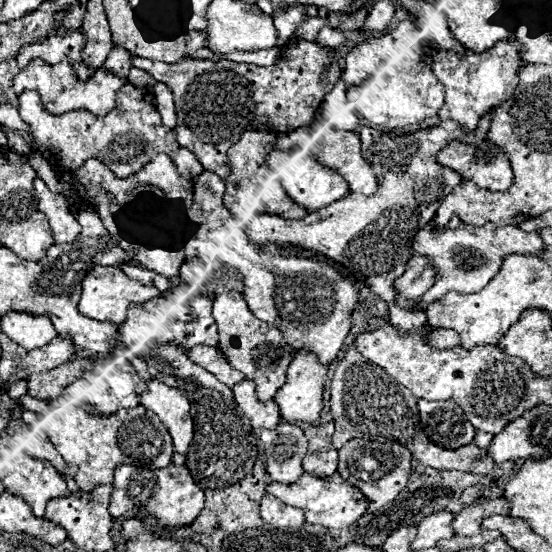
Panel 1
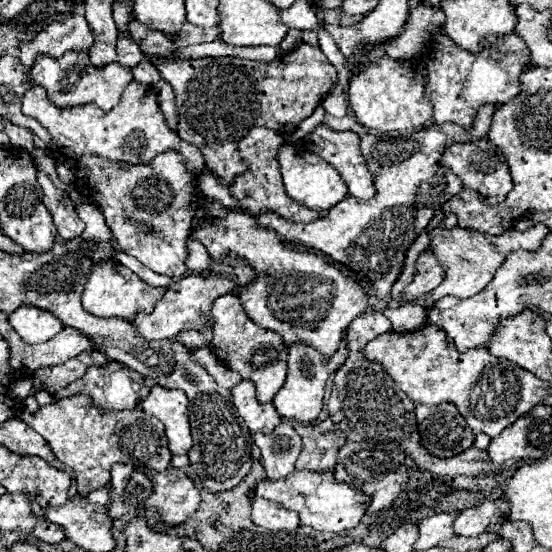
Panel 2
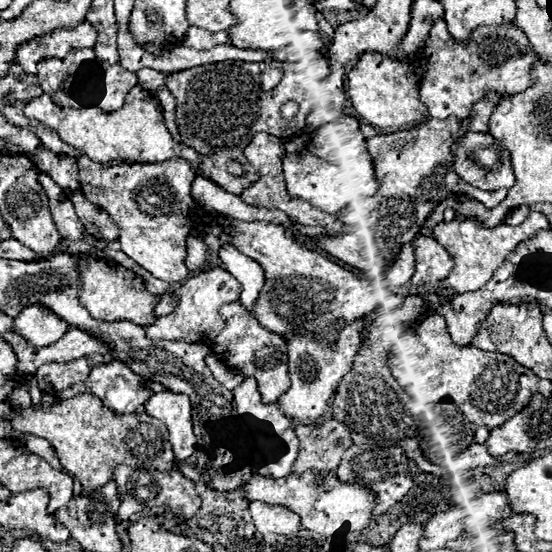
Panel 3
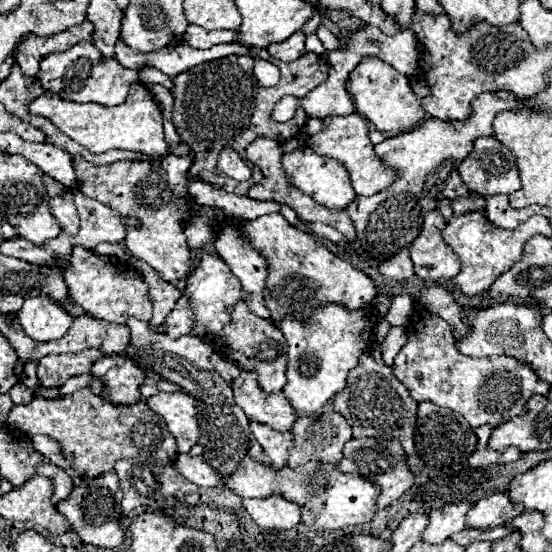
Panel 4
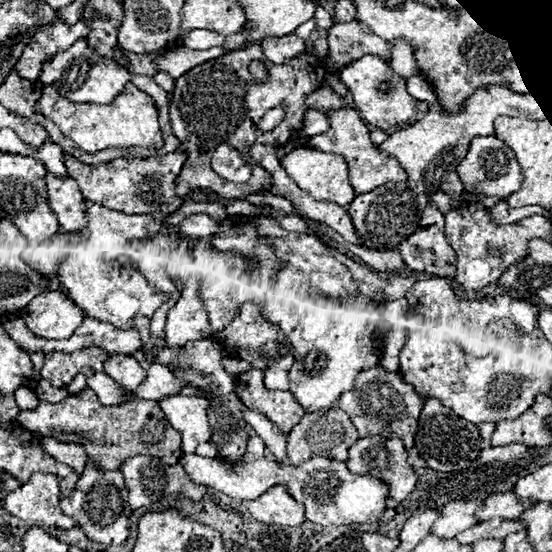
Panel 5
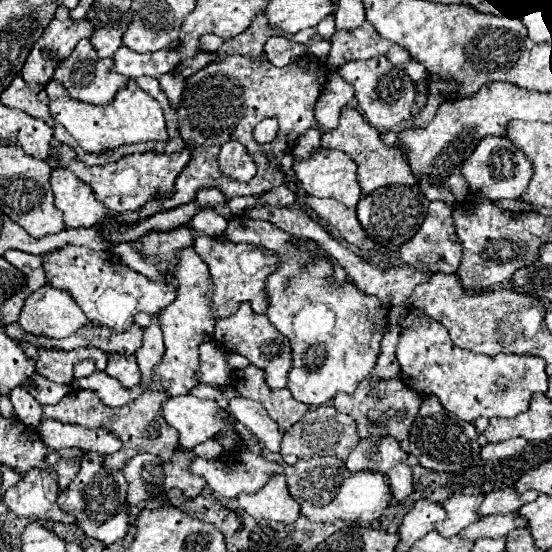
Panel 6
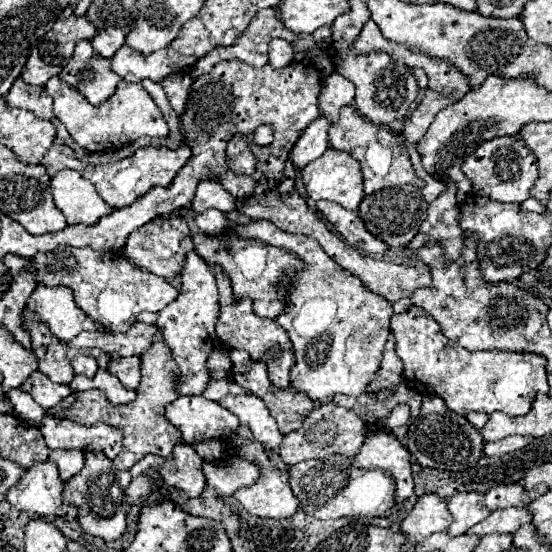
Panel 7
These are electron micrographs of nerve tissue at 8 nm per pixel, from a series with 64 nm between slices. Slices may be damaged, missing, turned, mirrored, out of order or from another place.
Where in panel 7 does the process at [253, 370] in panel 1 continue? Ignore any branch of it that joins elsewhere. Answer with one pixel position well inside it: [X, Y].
[238, 327]

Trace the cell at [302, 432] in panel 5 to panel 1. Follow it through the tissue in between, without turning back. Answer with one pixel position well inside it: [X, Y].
[322, 460]

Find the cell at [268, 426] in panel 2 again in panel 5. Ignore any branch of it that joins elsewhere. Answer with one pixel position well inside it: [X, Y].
[280, 407]

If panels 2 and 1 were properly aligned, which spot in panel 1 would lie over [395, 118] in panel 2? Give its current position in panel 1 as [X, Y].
[399, 114]

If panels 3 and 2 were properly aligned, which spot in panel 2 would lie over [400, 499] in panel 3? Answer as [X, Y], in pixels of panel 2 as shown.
[398, 495]

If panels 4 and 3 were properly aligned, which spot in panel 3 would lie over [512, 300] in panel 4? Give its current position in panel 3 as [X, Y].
[510, 296]

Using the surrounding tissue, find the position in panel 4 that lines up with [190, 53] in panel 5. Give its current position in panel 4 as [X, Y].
[194, 54]

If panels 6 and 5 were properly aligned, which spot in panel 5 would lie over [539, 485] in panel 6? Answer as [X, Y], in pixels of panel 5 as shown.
[543, 486]

